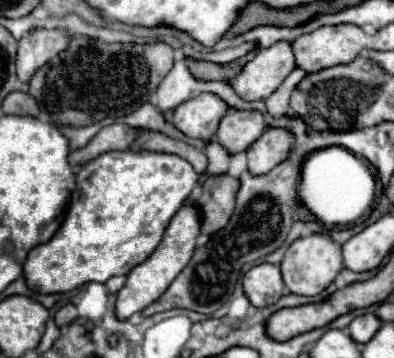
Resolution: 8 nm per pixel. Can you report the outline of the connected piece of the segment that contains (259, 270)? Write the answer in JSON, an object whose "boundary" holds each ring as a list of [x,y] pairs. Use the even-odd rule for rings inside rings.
{"boundary":[[[257,264],[243,276],[243,290],[253,306],[271,306],[283,296],[283,280],[277,264]]]}

